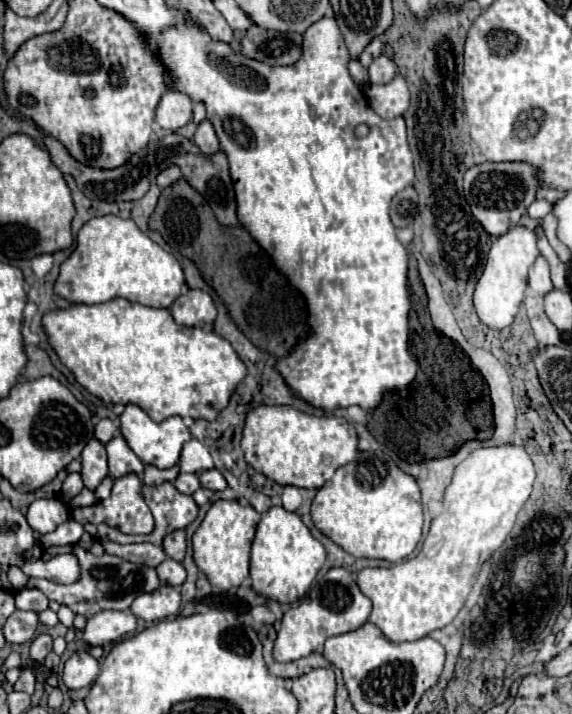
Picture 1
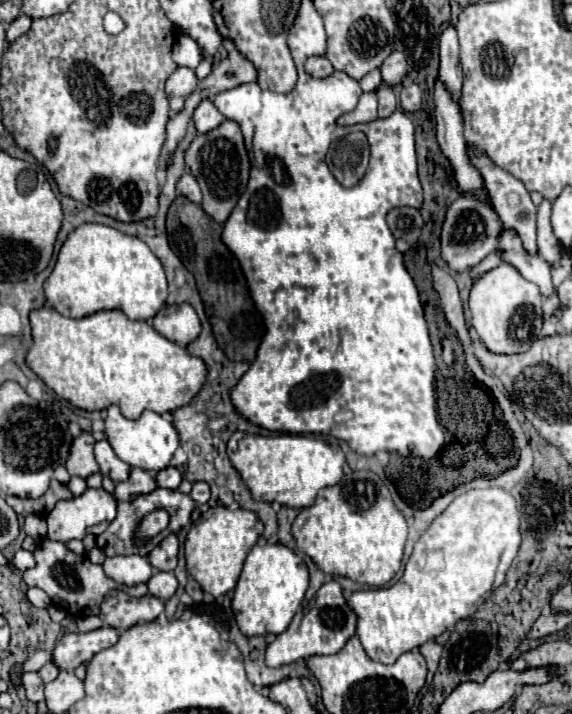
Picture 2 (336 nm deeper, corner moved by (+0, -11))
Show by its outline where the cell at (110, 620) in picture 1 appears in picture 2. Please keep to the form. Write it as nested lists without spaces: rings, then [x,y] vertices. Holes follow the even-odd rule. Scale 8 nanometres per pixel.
[[[102,626],[86,634],[68,632],[56,642],[52,650],[52,662],[60,670],[74,672],[80,664],[86,664],[96,652],[114,646],[118,638],[120,638],[120,632],[110,626]]]

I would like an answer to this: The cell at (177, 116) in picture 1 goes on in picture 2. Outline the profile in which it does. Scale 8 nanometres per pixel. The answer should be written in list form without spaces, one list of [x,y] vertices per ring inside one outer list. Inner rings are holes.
[[[178,66],[176,72],[172,72],[172,76],[168,76],[166,94],[168,94],[168,102],[170,102],[170,114],[176,114],[182,110],[186,96],[190,92],[194,92],[196,84],[198,84],[198,78],[192,68]]]

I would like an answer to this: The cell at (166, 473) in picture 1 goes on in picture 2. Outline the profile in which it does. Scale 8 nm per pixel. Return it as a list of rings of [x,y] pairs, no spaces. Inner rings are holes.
[[[132,468],[128,480],[116,484],[114,498],[118,502],[124,502],[124,500],[132,500],[132,498],[136,498],[140,494],[148,494],[154,488],[156,488],[156,480],[154,480],[152,472],[146,472],[142,468]]]

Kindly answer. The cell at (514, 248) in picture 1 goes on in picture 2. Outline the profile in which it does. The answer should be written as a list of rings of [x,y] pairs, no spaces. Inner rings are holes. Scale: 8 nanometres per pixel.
[[[502,262],[494,270],[486,272],[470,290],[472,326],[478,332],[482,344],[494,354],[520,354],[526,352],[538,338],[542,328],[542,294],[536,284],[524,280],[520,272]]]

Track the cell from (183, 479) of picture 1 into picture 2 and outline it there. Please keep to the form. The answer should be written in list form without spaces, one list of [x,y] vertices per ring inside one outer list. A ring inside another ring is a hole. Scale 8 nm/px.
[[[168,466],[168,468],[164,468],[164,470],[160,470],[160,472],[156,474],[156,484],[158,484],[160,488],[170,488],[170,490],[174,490],[174,488],[178,488],[180,482],[182,482],[182,474],[180,474],[178,468],[174,468],[174,466]]]

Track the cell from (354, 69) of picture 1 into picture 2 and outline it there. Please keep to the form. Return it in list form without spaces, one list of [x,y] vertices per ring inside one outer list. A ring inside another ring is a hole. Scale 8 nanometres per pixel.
[[[310,56],[306,62],[304,62],[304,68],[310,76],[314,78],[324,78],[324,76],[330,76],[334,72],[332,64],[328,60],[320,60],[318,56]]]

